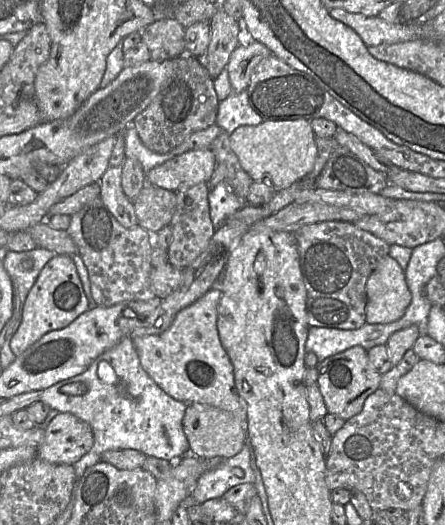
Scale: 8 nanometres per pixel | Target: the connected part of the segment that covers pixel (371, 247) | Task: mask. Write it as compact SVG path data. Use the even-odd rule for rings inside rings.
M346 221L306 224L294 232L299 263L306 289L306 315L310 327L356 330L366 324L366 283L380 260L389 255L390 245Z

